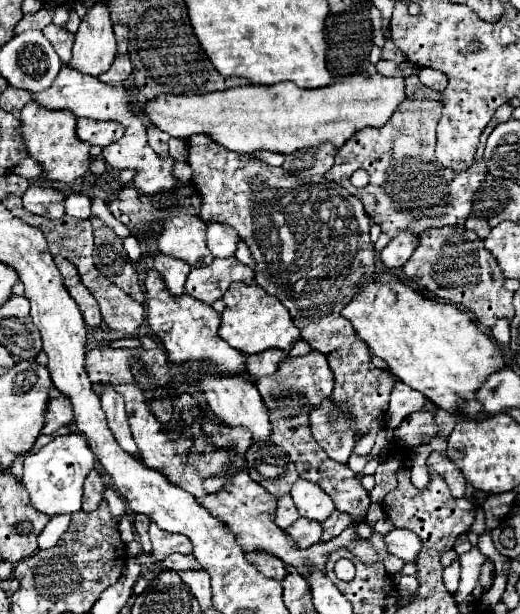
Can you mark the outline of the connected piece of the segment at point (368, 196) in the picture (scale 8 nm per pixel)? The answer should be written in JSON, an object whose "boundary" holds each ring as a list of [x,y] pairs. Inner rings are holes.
{"boundary":[[[405,99],[387,125],[355,133],[337,153],[333,167],[325,173],[329,181],[335,181],[361,199],[369,217],[373,217],[389,237],[395,237],[401,229],[423,233],[429,227],[463,227],[471,213],[473,195],[485,181],[487,165],[483,161],[483,147],[477,149],[473,165],[461,173],[443,169],[435,161],[436,127],[442,109],[441,101]],[[357,169],[365,169],[371,177],[363,189],[355,189],[349,181]]]}

